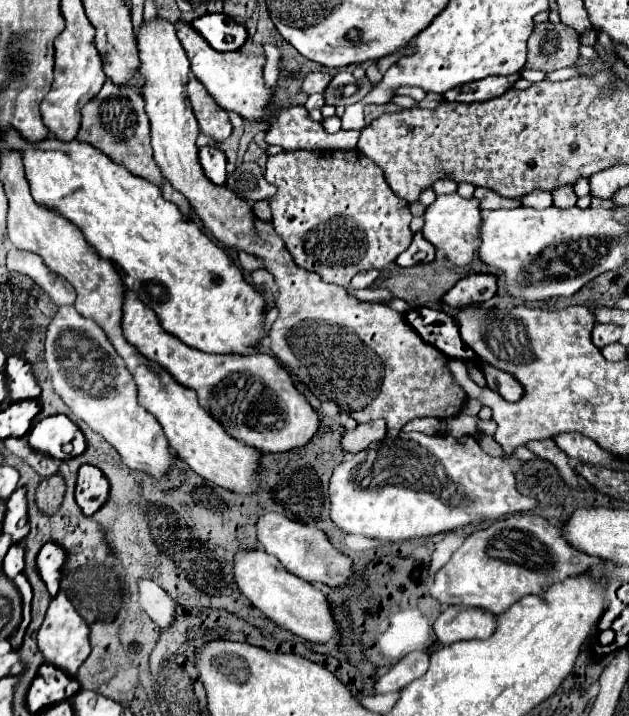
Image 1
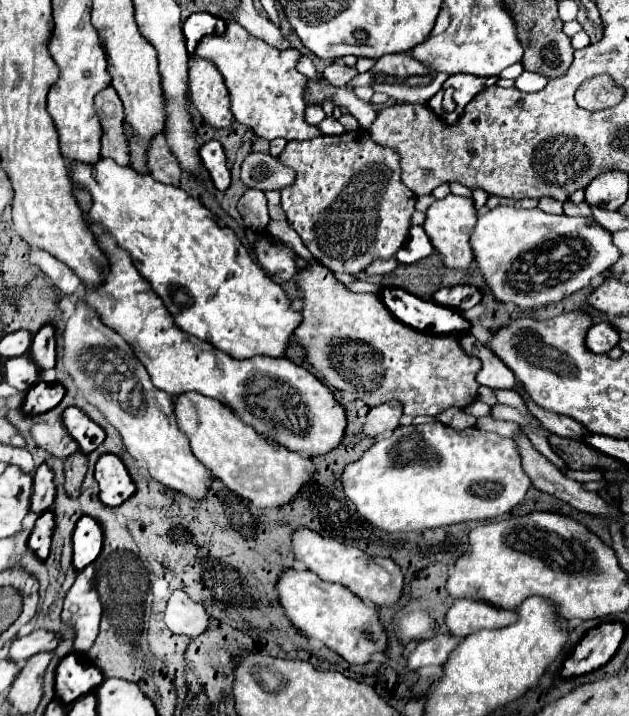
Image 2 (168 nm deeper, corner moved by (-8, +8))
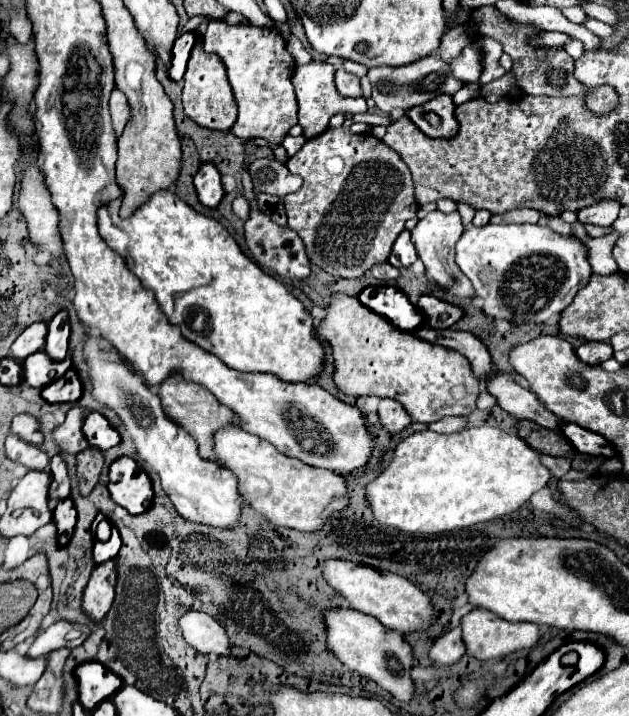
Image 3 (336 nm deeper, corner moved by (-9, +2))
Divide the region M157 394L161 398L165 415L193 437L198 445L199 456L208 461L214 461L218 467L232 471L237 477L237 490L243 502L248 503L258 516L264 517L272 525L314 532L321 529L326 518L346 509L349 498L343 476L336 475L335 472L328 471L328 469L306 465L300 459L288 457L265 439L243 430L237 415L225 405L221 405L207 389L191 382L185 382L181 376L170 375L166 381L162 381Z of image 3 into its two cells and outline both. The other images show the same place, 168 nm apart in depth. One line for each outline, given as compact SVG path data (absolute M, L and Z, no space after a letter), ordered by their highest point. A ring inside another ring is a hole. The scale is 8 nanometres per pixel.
M170 375L169 378L166 378L166 381L162 381L157 394L161 398L165 415L185 429L189 436L193 437L198 445L199 456L208 461L216 460L213 451L213 435L215 431L222 429L224 425L230 424L241 427L237 415L225 405L221 405L211 392L194 383L185 382L185 379L182 379L181 376Z
M224 425L215 431L213 445L215 464L236 475L237 490L243 502L272 525L314 532L321 529L326 518L346 509L349 503L343 476L288 457L265 439L248 433L240 426Z

